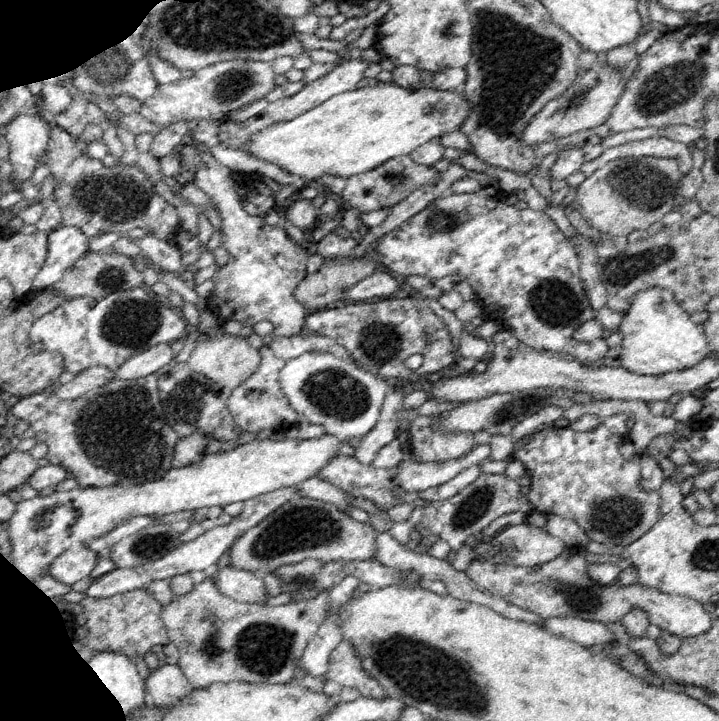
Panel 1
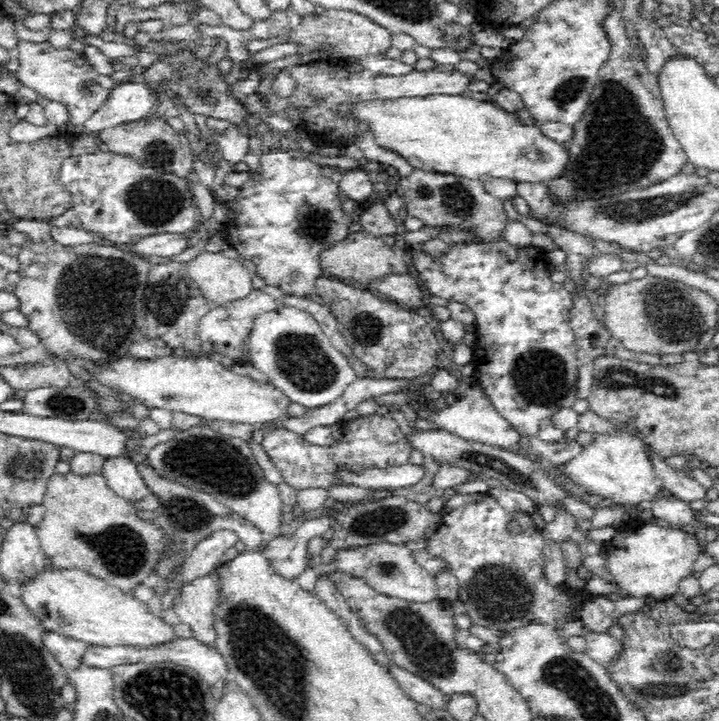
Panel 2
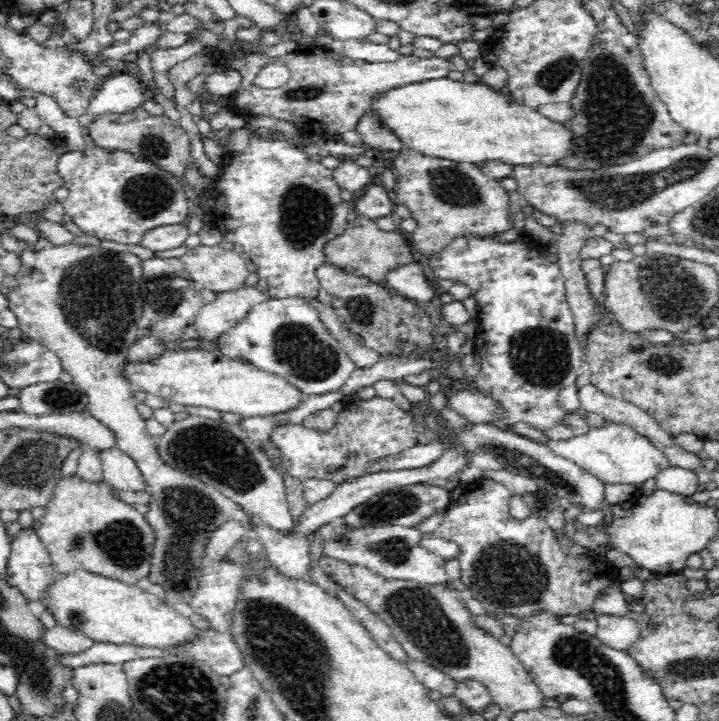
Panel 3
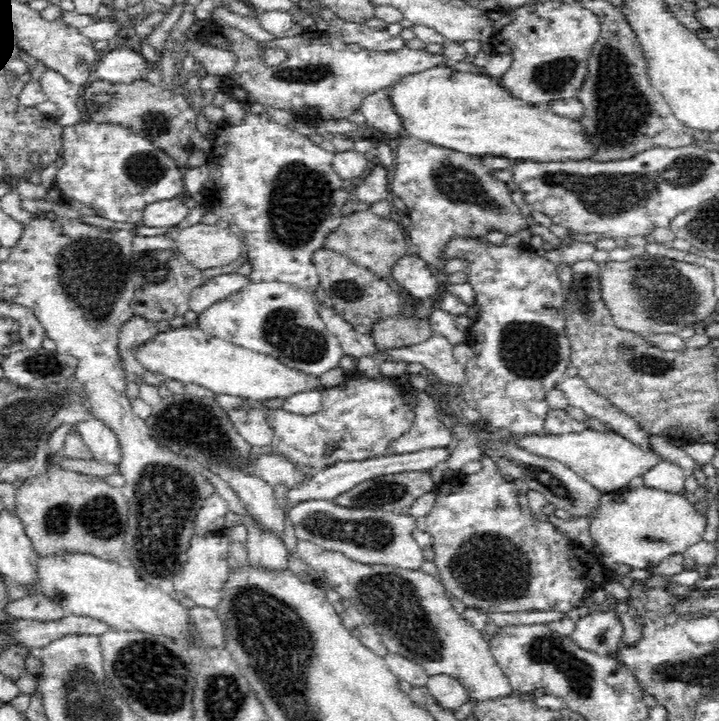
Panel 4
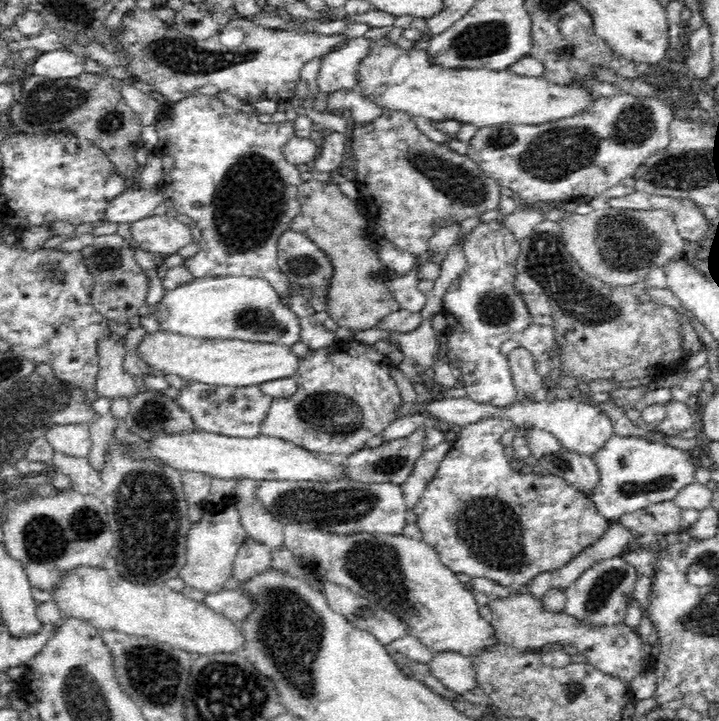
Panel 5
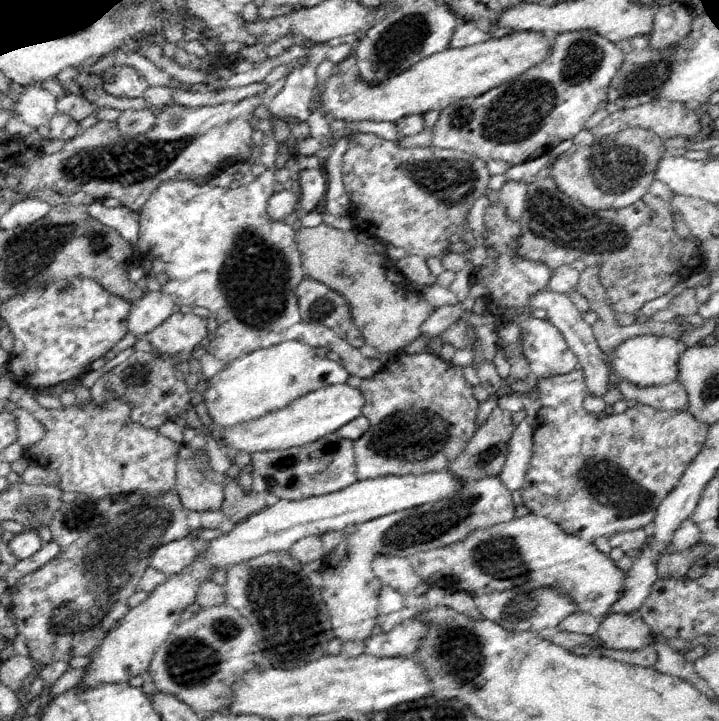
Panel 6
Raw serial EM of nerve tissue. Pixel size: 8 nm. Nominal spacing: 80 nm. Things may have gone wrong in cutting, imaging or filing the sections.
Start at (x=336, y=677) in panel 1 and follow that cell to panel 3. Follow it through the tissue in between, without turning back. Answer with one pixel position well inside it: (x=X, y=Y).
(x=220, y=585)

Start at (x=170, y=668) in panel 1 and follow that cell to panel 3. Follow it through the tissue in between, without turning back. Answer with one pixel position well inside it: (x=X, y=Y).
(x=29, y=566)

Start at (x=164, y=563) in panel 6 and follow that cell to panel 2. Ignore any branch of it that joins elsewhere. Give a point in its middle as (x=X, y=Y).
(x=123, y=476)

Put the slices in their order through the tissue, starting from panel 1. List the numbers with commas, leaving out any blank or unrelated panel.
1, 2, 3, 4, 5, 6

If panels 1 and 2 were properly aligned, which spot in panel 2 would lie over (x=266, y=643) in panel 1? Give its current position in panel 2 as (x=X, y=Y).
(x=128, y=549)

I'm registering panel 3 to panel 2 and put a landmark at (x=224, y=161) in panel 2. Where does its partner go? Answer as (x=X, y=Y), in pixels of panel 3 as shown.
(x=215, y=153)

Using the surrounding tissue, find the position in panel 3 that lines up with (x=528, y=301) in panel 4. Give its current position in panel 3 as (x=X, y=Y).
(x=537, y=306)

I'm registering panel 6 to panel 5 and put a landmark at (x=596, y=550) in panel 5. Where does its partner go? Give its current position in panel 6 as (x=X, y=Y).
(x=705, y=462)

